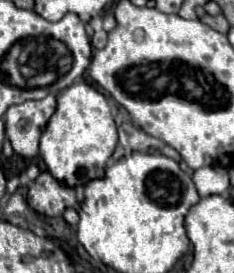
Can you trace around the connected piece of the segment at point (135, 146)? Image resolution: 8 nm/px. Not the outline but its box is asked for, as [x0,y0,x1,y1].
[117,122,181,162]

